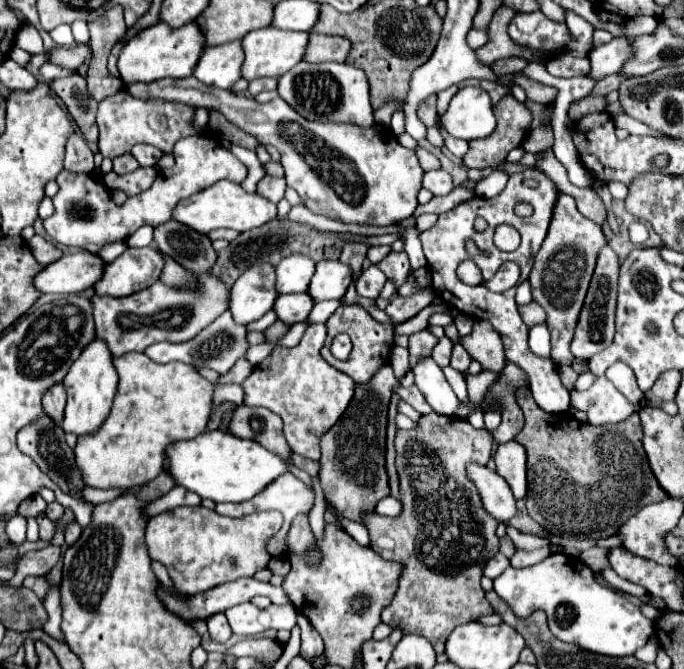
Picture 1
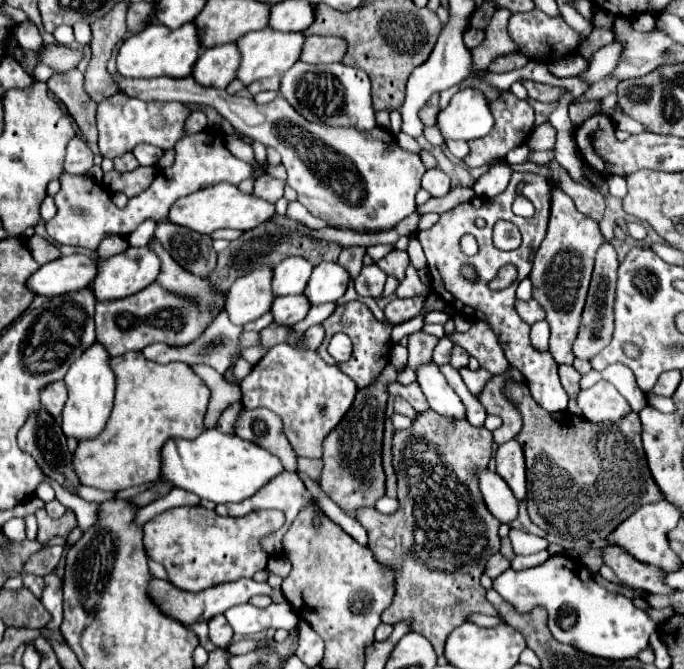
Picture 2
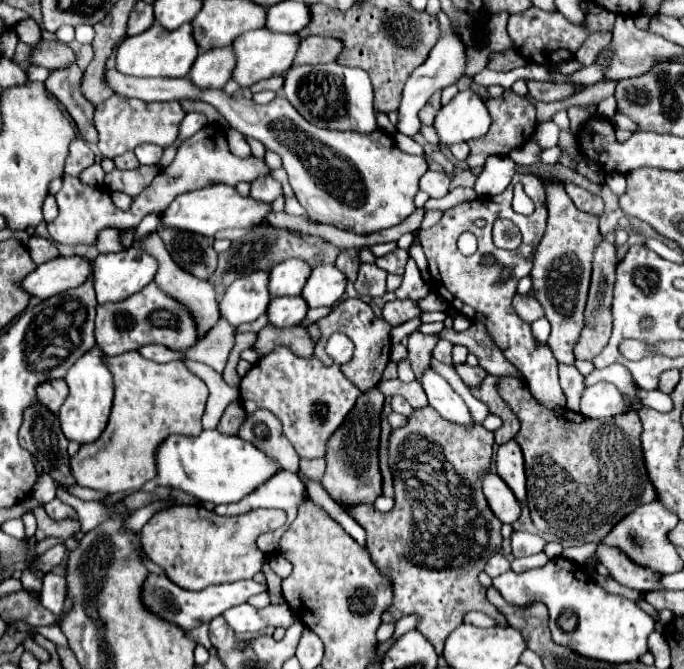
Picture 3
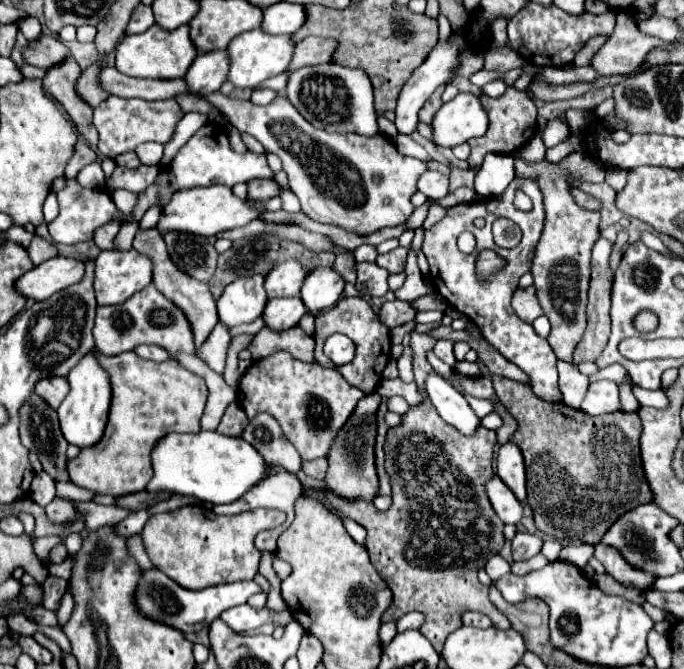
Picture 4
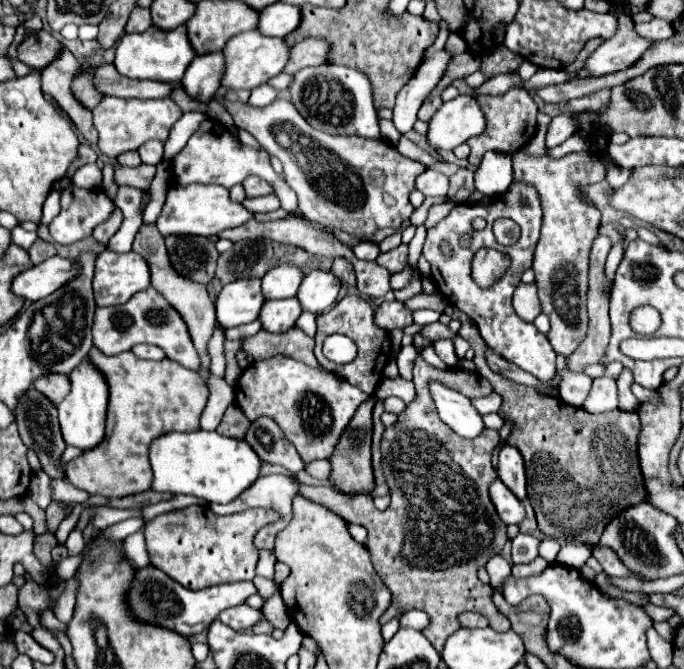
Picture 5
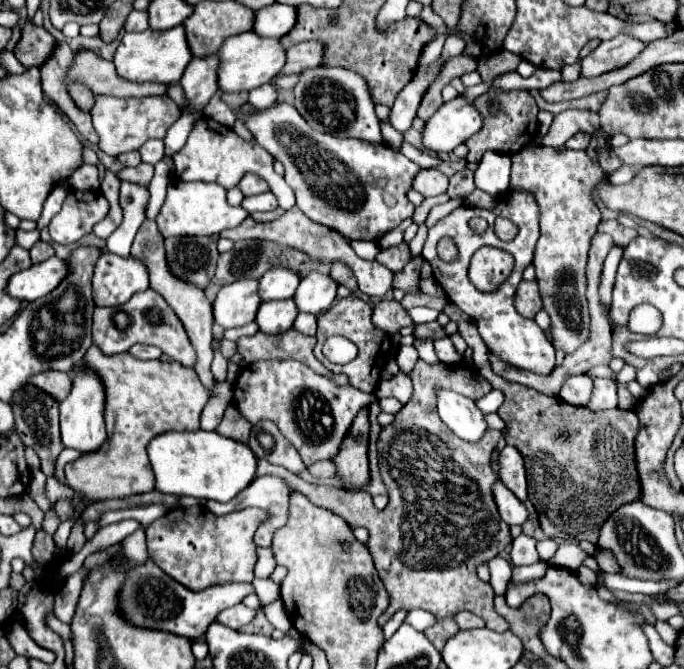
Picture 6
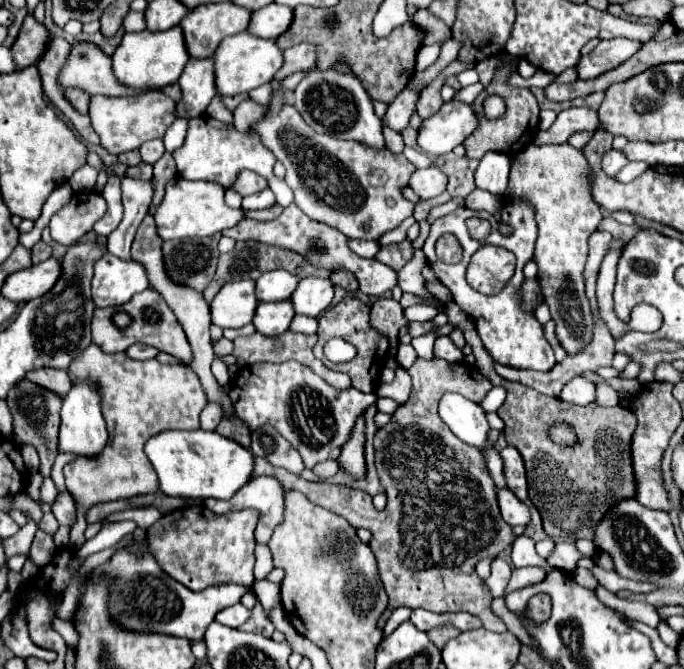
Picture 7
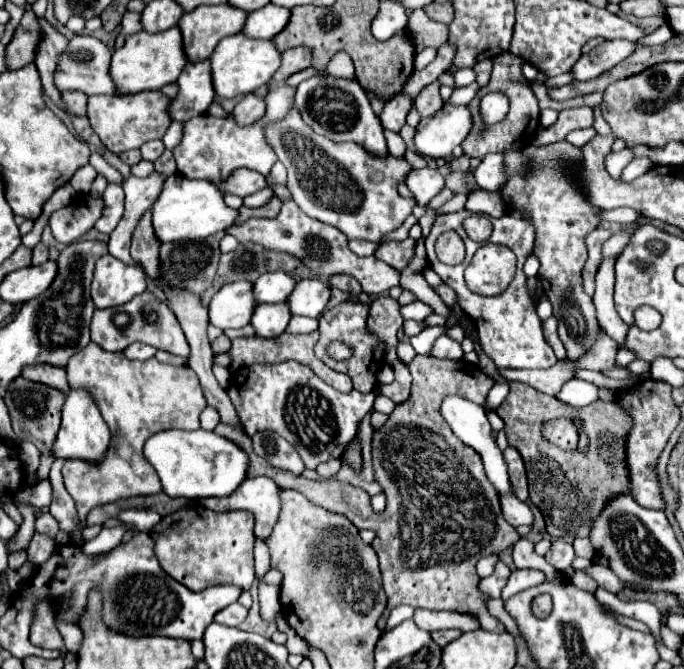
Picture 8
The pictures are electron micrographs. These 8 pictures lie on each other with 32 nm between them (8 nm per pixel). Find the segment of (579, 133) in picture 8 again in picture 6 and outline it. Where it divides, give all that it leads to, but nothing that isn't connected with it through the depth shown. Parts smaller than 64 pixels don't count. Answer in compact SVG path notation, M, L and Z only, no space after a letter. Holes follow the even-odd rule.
M580 132L580 134L574 134L564 146L568 146L568 148L574 148L574 150L584 150L586 146L588 146L588 142L590 142L590 134L586 134L586 132Z

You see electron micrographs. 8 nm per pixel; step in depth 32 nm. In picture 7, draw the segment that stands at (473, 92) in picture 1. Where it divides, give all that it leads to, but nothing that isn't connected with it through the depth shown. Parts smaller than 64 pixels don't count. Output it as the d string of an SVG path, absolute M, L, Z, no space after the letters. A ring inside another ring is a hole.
M444 102L430 118L422 120L418 130L418 148L430 156L450 154L476 128L476 116L470 106Z

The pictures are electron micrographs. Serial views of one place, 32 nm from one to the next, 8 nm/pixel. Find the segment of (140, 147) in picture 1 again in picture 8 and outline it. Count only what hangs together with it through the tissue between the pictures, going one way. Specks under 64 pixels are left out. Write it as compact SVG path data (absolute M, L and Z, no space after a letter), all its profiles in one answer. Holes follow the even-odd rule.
M150 140L150 142L142 144L140 152L142 152L144 160L152 160L154 162L164 152L164 144L162 144L162 140Z

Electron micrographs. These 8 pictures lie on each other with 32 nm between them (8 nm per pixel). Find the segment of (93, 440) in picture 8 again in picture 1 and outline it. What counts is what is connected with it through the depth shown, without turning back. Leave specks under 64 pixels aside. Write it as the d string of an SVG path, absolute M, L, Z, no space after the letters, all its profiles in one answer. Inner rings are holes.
M96 338L90 344L90 348L84 348L84 354L80 354L80 358L72 364L72 368L68 370L64 378L64 386L68 392L68 404L64 410L62 430L76 434L76 436L88 436L88 434L98 432L112 408L116 384L118 384L118 376L112 366L112 354L108 352L108 346Z

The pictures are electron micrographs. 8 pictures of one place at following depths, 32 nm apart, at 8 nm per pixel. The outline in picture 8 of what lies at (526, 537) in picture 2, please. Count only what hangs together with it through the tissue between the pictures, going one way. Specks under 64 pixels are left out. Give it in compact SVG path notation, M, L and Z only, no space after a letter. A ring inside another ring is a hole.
M524 538L514 546L514 564L516 564L516 568L536 568L536 570L542 570L546 574L548 582L556 578L556 570L542 556L538 556L534 552L534 544L524 540Z

